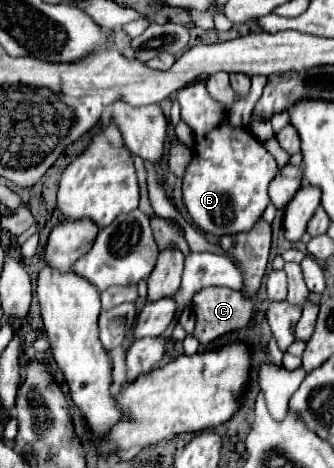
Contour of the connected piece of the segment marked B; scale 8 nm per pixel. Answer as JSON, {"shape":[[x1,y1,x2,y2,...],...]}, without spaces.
{"shape":[[195,80,187,88,181,88,177,92,177,100,181,104,181,120,193,130,195,136,193,142,195,156,183,178,183,204,187,212,191,214,197,228,203,230,205,234,225,236,225,234,247,232,261,218,263,210,271,202,267,188,275,178,275,174,279,172,275,158,267,152,263,142,251,134,247,126,231,126,227,110,209,96,205,88,205,80]]}

